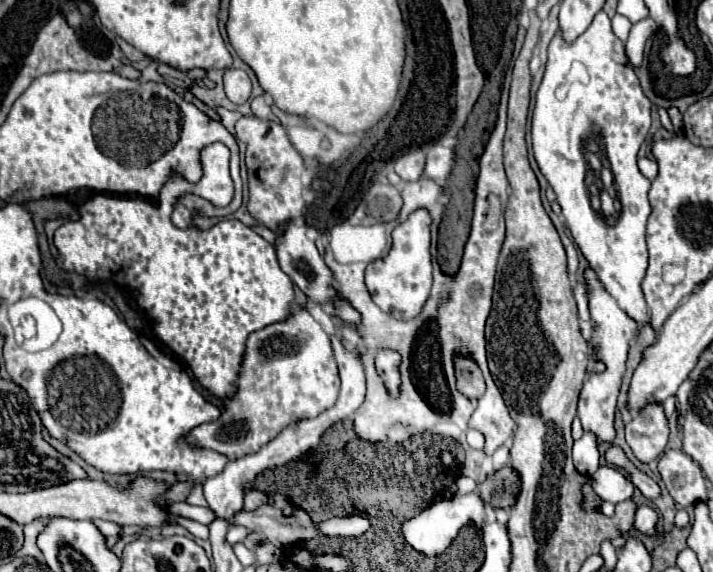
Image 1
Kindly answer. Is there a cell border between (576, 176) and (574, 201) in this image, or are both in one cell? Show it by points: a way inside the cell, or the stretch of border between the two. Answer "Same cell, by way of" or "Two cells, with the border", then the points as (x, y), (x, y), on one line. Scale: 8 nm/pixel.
Same cell, by way of (570, 196)

